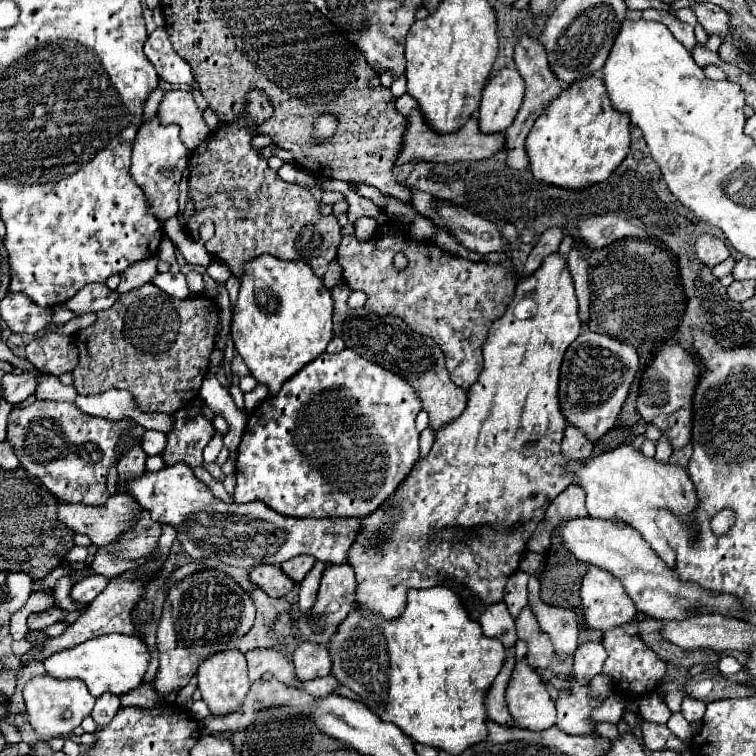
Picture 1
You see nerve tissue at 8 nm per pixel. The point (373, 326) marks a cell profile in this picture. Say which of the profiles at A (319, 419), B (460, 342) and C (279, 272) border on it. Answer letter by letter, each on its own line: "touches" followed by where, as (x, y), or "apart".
A: touches (390, 371)
B: touches (422, 335)
C: touches (332, 313)

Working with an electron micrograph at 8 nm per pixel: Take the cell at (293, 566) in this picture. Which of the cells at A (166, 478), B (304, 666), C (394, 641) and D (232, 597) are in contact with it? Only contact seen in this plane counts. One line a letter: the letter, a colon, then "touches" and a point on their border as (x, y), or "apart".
A: touches (299, 555)
B: apart
C: apart
D: apart

